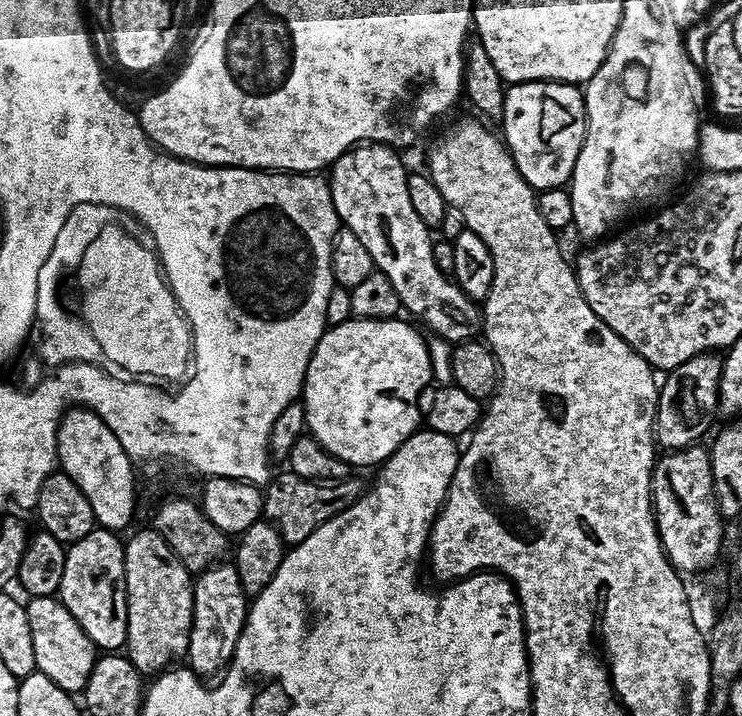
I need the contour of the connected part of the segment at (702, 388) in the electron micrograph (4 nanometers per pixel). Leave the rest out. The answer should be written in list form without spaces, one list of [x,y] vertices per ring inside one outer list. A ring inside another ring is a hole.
[[[703,352],[701,356],[690,358],[682,362],[682,366],[671,369],[668,376],[663,377],[659,385],[660,397],[656,403],[656,442],[661,449],[675,450],[677,448],[693,447],[708,432],[708,423],[712,420],[712,415],[717,415],[720,406],[720,375],[724,365],[719,355],[711,352]]]

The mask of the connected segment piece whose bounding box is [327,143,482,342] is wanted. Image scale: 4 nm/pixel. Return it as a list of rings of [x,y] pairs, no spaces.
[[[363,143],[338,157],[327,177],[334,210],[341,225],[370,250],[375,271],[390,278],[409,317],[417,316],[425,329],[440,335],[441,341],[471,340],[482,328],[481,305],[469,298],[449,273],[438,270],[432,249],[434,236],[410,203],[410,172],[404,169],[400,156],[389,145]]]

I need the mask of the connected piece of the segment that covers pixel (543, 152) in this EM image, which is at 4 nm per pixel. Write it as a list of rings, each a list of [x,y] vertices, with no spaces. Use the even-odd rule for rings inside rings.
[[[524,80],[520,84],[508,84],[504,94],[504,115],[502,117],[502,123],[504,123],[502,139],[507,144],[509,152],[512,153],[512,157],[522,174],[522,178],[526,178],[526,182],[533,190],[562,188],[571,181],[574,162],[578,162],[578,150],[582,150],[584,135],[588,133],[588,115],[586,114],[586,106],[584,105],[584,94],[577,85],[561,84],[559,80]]]

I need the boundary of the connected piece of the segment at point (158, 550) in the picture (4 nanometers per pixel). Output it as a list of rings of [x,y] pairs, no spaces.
[[[145,526],[141,532],[127,537],[124,545],[124,577],[126,578],[126,634],[128,643],[126,655],[137,670],[142,674],[159,674],[183,661],[188,654],[190,642],[190,626],[194,614],[194,583],[193,573],[182,566],[180,559],[170,550],[170,546],[162,539],[159,532]]]

